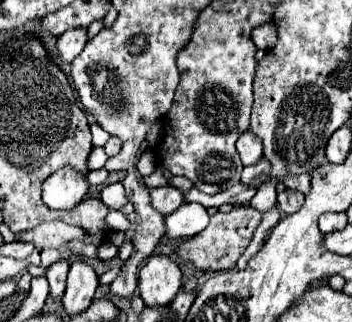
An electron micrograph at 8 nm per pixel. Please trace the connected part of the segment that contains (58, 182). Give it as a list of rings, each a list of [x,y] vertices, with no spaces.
[[[61,168],[43,184],[43,202],[49,210],[71,210],[87,194],[87,178],[73,168]]]

